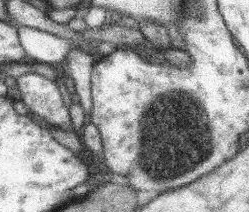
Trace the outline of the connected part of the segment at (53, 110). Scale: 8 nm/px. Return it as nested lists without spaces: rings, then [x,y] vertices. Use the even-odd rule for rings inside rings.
[[[25,73],[16,79],[25,105],[31,113],[37,113],[52,127],[73,130],[69,108],[63,102],[57,80],[51,80],[37,73]]]

